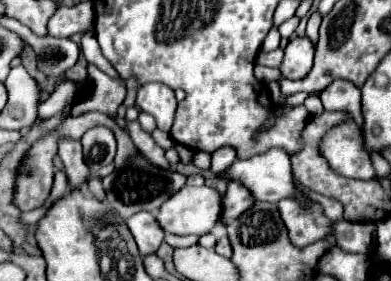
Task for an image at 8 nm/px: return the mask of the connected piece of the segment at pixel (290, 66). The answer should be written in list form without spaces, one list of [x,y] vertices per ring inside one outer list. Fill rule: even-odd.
[[[306,35],[294,37],[286,45],[284,51],[286,51],[286,55],[284,55],[284,61],[280,65],[282,75],[286,79],[300,79],[300,77],[308,75],[308,71],[312,69],[312,61],[314,61],[312,41]]]

